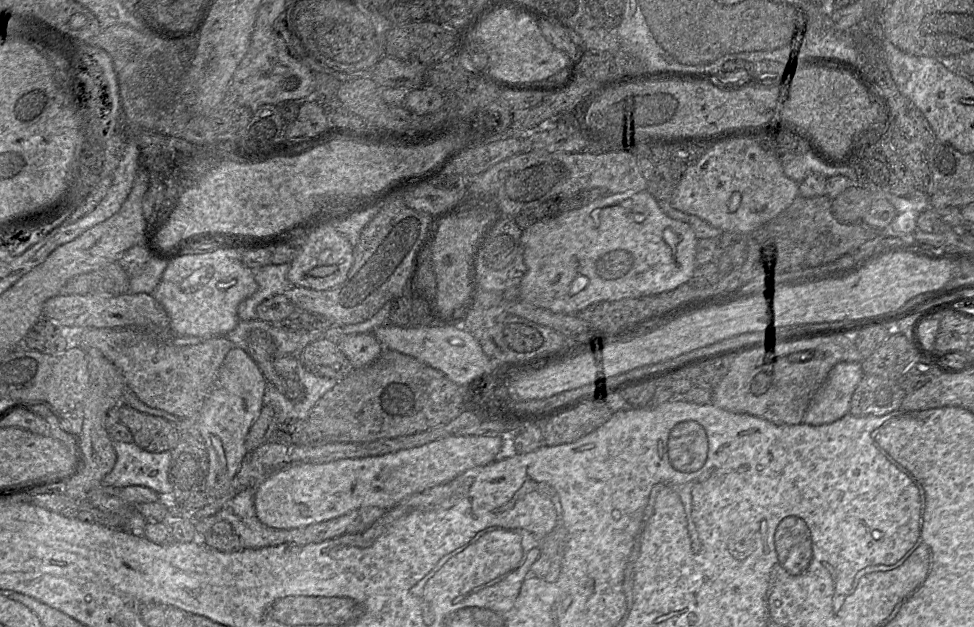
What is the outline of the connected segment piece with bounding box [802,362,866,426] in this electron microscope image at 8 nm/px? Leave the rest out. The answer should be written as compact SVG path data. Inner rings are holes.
M860 362L836 364L812 398L802 423L829 424L849 413L853 393L865 375Z

